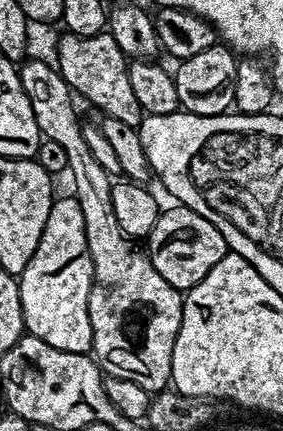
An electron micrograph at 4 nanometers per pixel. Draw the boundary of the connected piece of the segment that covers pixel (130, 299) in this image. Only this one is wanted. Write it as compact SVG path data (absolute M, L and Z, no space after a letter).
M25 58L18 67L22 89L26 97L30 97L30 109L34 109L34 121L38 121L41 136L66 149L66 171L72 174L74 198L82 209L86 245L92 258L92 288L88 302L91 354L105 376L135 381L150 393L161 392L169 386L172 377L172 354L182 325L184 295L163 279L147 254L141 248L139 251L136 248L139 246L118 225L112 200L113 176L94 161L94 153L90 153L90 145L86 145L72 88L49 60L48 64L44 59L32 58Z

